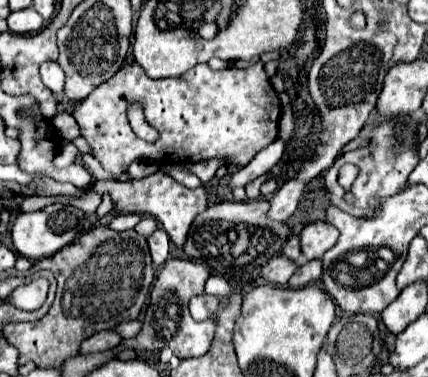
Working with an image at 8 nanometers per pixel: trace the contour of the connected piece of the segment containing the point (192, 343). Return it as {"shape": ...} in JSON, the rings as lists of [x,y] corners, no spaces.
{"shape":[[[170,258],[164,268],[160,270],[160,276],[156,278],[152,292],[150,292],[150,306],[144,316],[144,326],[138,336],[122,340],[118,350],[130,348],[136,352],[154,352],[162,348],[170,348],[180,360],[202,356],[208,352],[210,342],[214,338],[214,320],[196,322],[188,312],[188,302],[192,296],[198,296],[204,292],[204,284],[210,277],[210,270],[204,262],[190,262],[182,258]]]}

